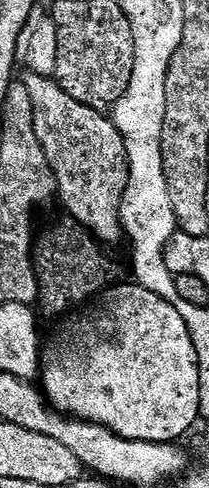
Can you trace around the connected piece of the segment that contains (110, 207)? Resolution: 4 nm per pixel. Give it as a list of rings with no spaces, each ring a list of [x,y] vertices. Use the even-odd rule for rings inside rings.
[[[28,73],[23,83],[34,103],[38,141],[56,172],[58,201],[68,208],[67,216],[83,225],[97,241],[108,247],[118,244],[126,233],[120,215],[128,186],[128,152],[124,137],[111,116],[71,98],[55,79]]]

